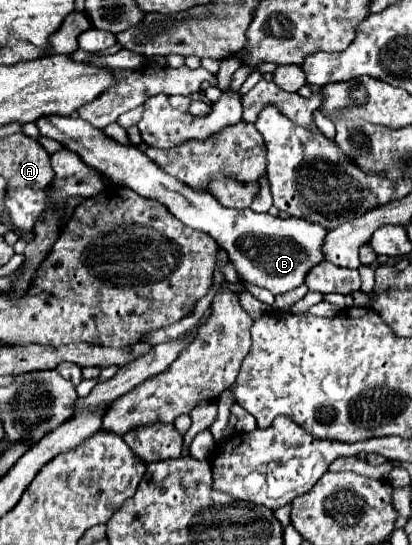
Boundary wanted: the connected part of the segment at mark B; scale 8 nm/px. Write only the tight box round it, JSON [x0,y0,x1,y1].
[36,115,328,295]

